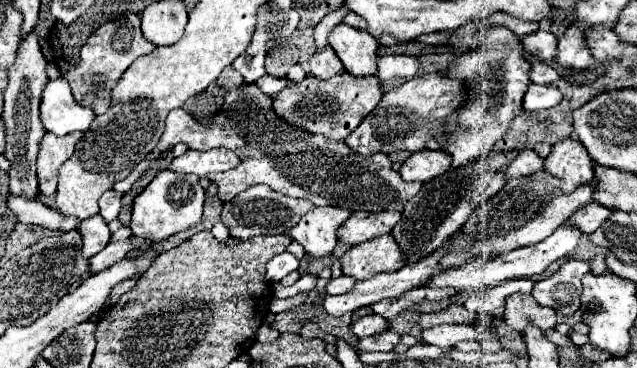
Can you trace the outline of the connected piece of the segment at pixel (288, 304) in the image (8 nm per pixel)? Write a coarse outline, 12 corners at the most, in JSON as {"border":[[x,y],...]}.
{"border":[[308,293],[287,299],[273,298],[270,313],[285,312],[303,303]]}

